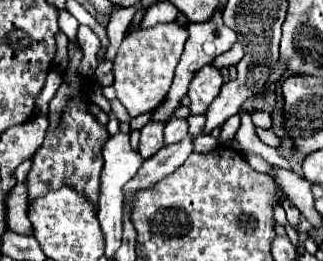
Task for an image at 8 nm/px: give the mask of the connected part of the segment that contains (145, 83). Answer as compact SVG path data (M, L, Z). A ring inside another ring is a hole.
M178 21L136 29L134 33L124 37L114 57L112 87L116 91L116 99L126 107L132 119L142 113L154 111L164 101L174 77L174 67L184 51L186 39L188 39L188 29L182 27Z

